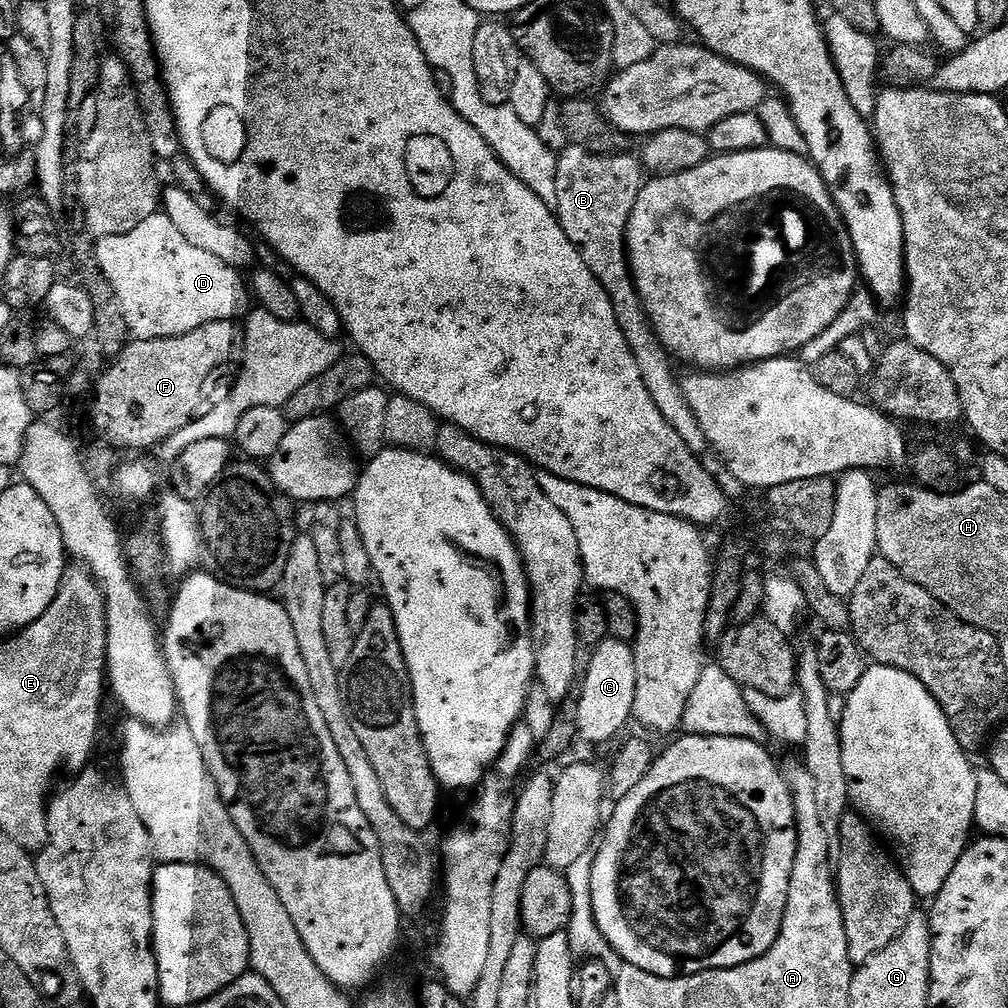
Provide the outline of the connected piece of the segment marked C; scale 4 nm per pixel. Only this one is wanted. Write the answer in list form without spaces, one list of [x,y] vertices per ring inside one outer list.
[[[609,638],[591,649],[582,683],[578,688],[577,730],[579,739],[588,744],[604,744],[612,740],[633,719],[634,690],[636,689],[636,653],[631,643]]]

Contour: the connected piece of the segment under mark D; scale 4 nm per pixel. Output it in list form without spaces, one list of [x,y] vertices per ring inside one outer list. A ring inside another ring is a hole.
[[[165,214],[138,222],[130,234],[101,236],[95,245],[98,266],[114,286],[122,318],[126,318],[128,331],[137,340],[190,334],[206,322],[230,320],[237,315],[245,277],[243,280],[237,269],[194,246]]]

